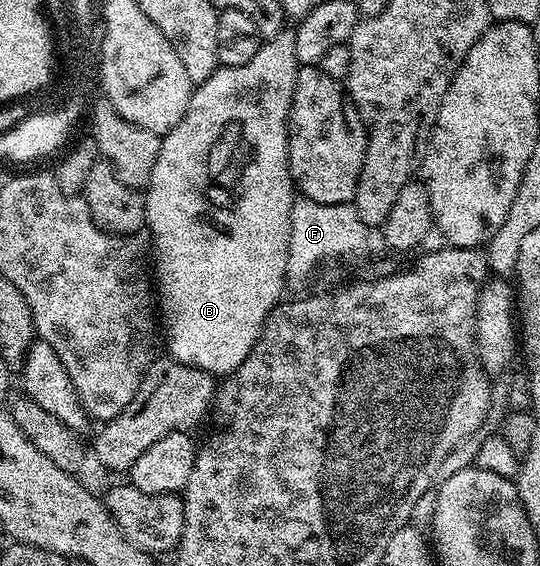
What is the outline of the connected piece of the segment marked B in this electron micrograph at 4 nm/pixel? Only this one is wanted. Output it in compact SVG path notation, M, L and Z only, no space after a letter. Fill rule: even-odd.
M285 31L277 37L267 38L261 44L258 55L250 59L250 63L242 63L242 67L225 65L218 68L214 75L210 75L210 79L193 88L186 115L169 133L163 134L158 159L154 163L154 171L144 193L144 220L147 232L152 232L152 253L156 256L154 285L158 290L158 313L162 318L163 336L164 333L168 336L167 356L173 361L181 361L213 375L233 373L242 363L242 359L250 355L254 343L264 330L268 316L272 313L272 308L279 305L285 296L284 285L286 286L288 281L286 259L290 247L290 211L294 200L294 182L288 166L288 112L292 106L296 76L302 68L294 51L294 37L295 32Z

